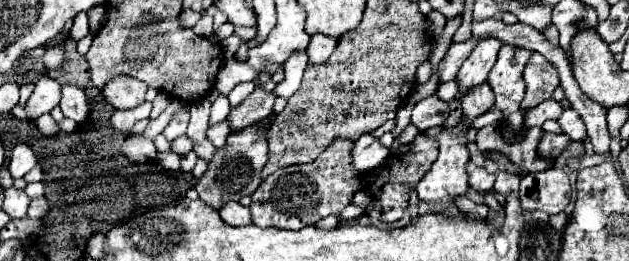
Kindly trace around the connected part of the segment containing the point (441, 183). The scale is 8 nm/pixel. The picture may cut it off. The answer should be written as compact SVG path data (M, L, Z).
M461 120L455 128L443 128L443 132L437 136L439 142L439 158L431 166L431 170L425 174L425 178L417 184L417 196L421 202L449 202L457 196L465 196L469 190L467 180L467 164L469 164L469 150L467 150L467 124Z

